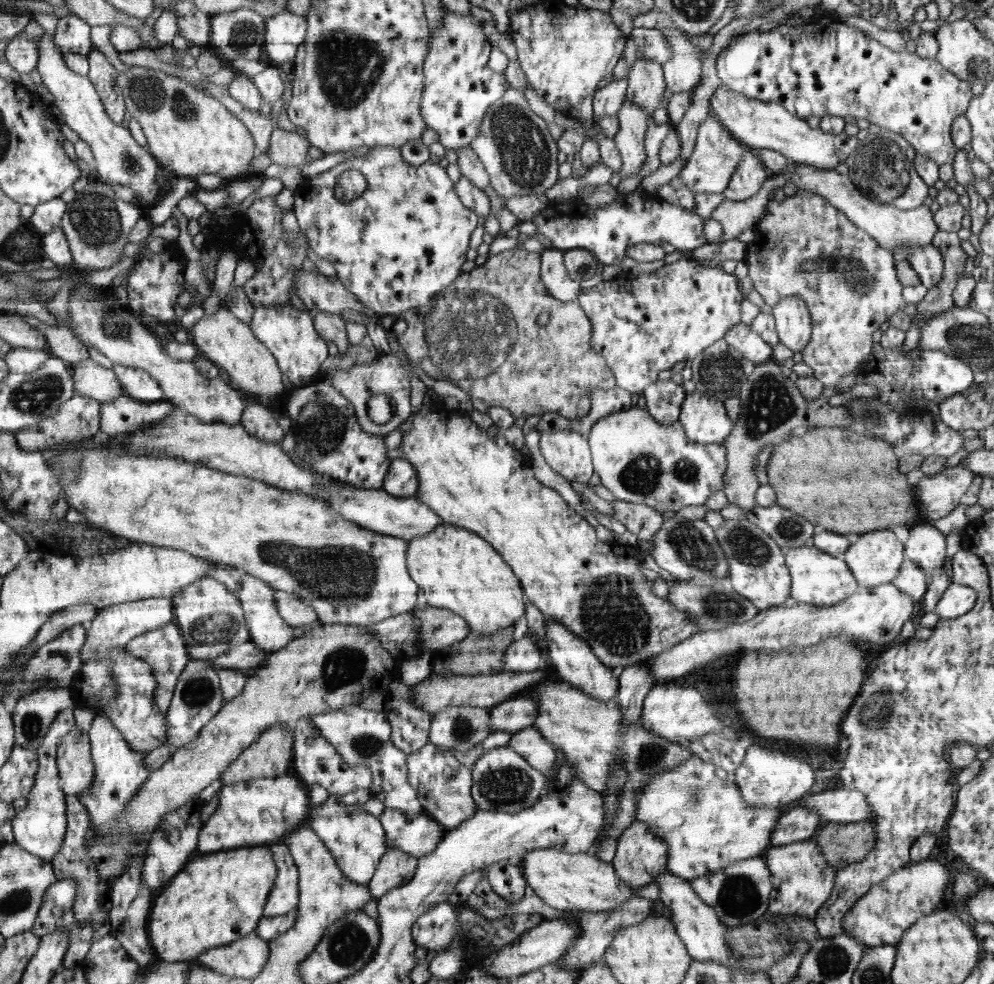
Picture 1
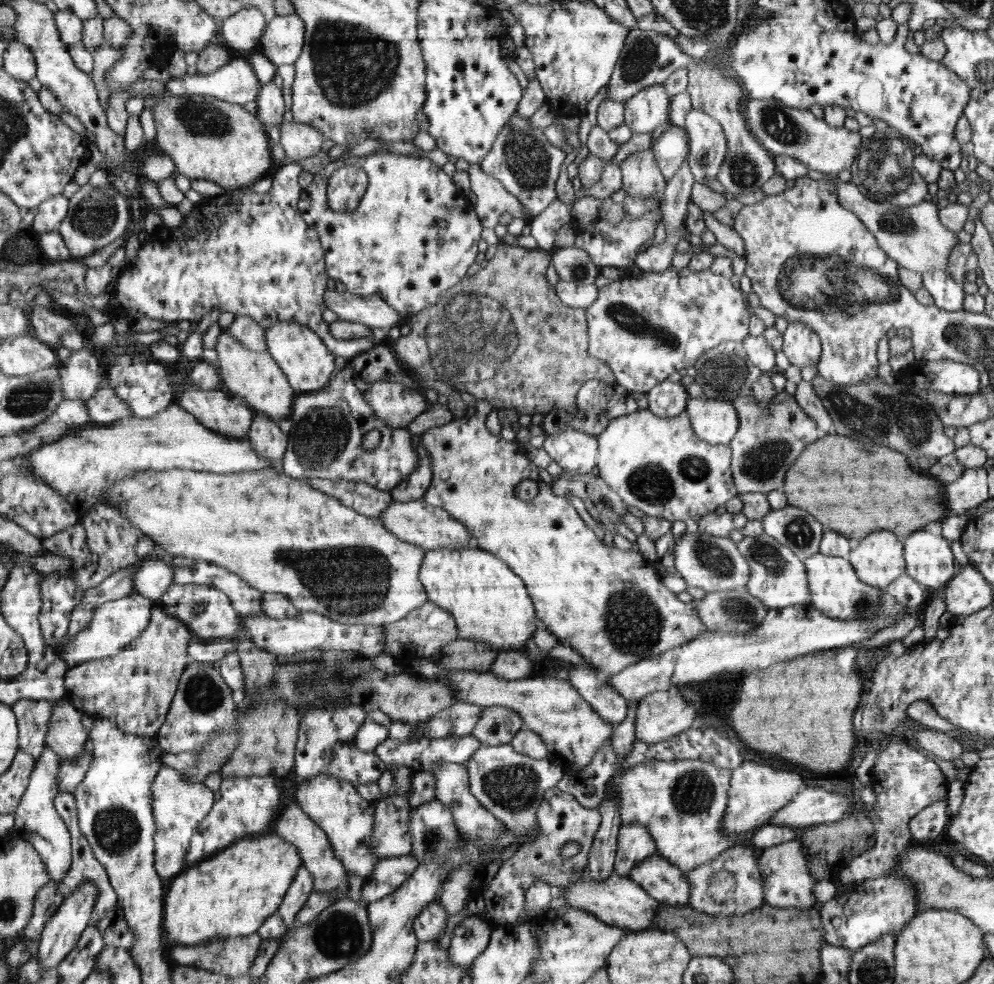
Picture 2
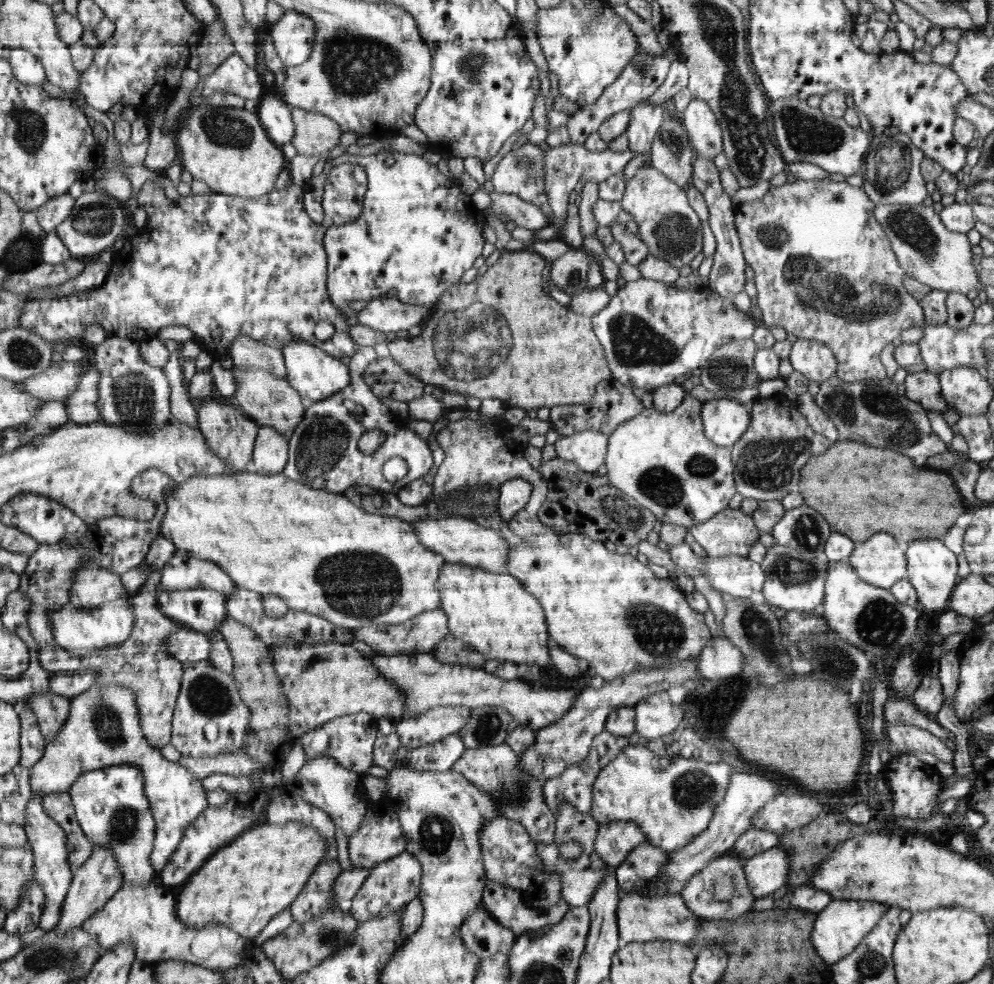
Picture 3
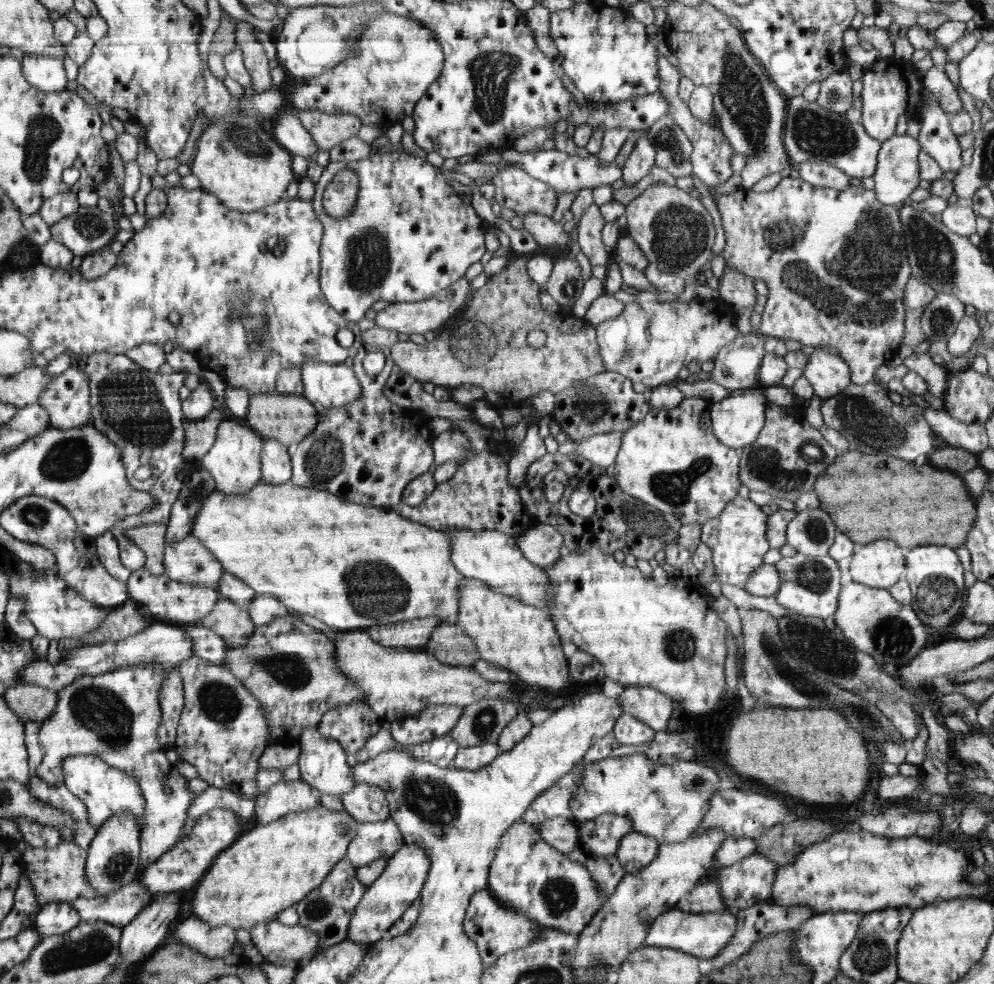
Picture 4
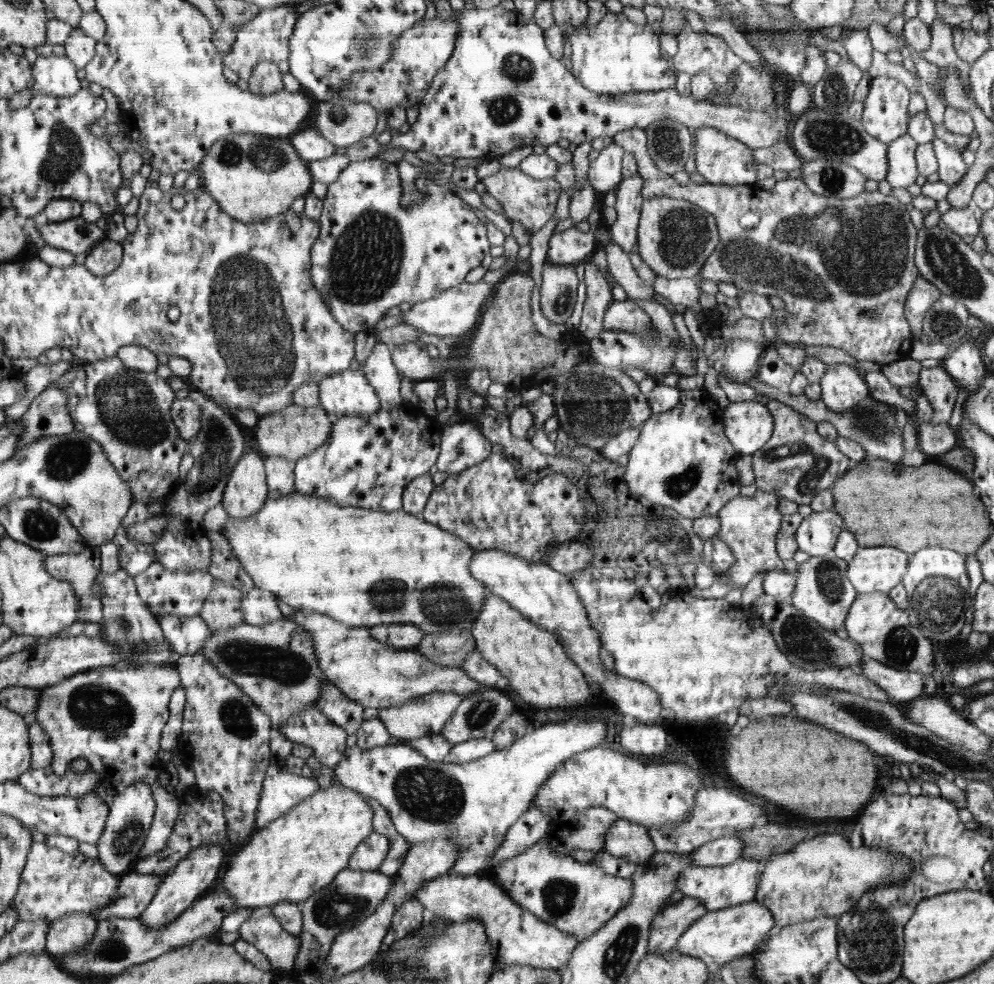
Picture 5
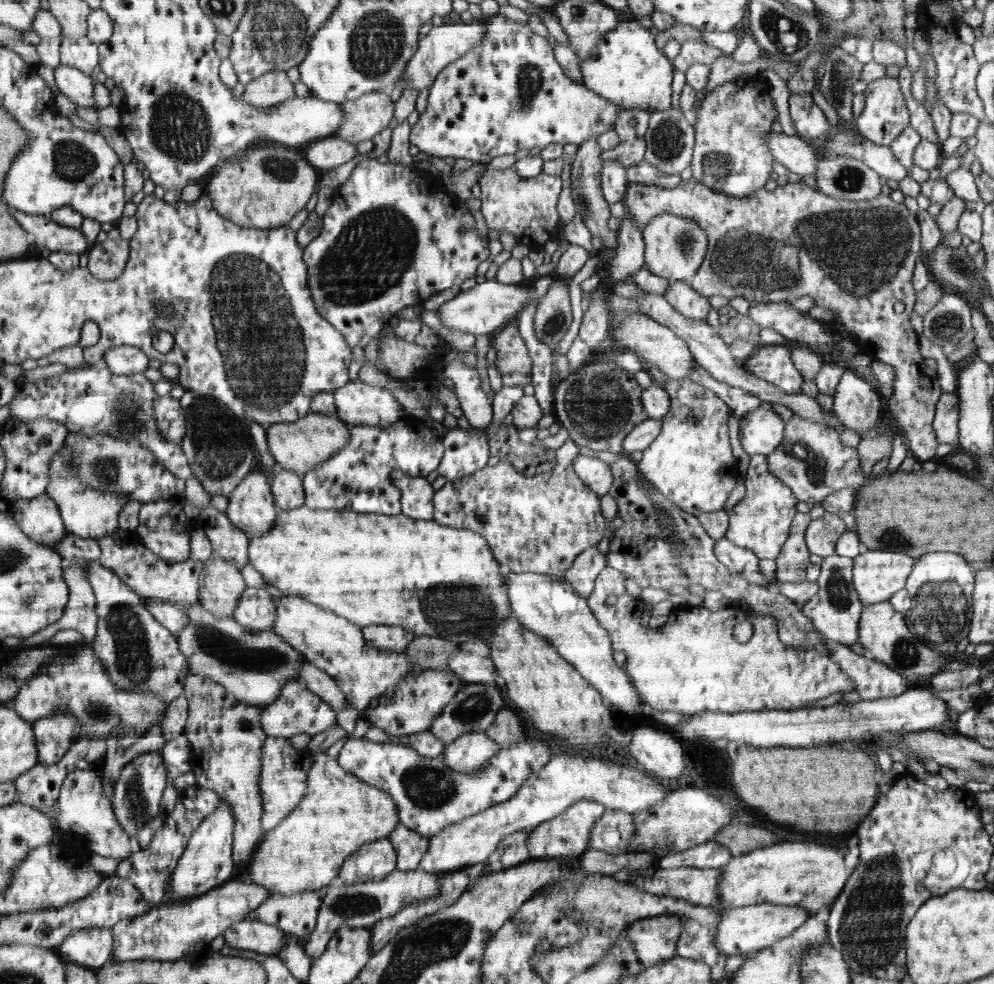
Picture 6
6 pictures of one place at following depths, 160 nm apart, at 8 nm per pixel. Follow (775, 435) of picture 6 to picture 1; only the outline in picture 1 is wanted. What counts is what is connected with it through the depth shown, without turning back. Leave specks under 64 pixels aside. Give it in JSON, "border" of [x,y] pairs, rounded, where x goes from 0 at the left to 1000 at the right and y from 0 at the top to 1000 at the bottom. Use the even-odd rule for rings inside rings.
{"border":[[[701,397],[689,402],[683,429],[693,446],[706,452],[726,452],[738,435],[728,409]]]}

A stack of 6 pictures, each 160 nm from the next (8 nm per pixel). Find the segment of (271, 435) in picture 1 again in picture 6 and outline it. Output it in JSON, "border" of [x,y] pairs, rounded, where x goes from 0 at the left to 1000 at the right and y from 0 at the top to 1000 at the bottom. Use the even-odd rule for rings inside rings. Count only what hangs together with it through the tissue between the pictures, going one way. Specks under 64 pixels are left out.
{"border":[[[280,472],[278,480],[272,488],[273,500],[280,518],[294,518],[304,514],[306,498],[304,498],[304,488],[298,480],[286,478]]]}

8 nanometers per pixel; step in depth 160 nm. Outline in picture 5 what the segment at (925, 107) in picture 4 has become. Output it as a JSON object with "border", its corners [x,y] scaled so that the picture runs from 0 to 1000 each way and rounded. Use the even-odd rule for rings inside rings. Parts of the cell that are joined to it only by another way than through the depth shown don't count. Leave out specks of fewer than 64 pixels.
{"border":[[[895,77],[876,81],[875,96],[869,102],[866,125],[870,133],[893,146],[912,135],[912,114],[916,93]],[[942,139],[939,142],[939,151],[945,167],[944,177],[946,183],[955,190],[961,188],[973,177],[974,168],[968,163],[967,154],[964,151],[952,147],[948,141]]]}

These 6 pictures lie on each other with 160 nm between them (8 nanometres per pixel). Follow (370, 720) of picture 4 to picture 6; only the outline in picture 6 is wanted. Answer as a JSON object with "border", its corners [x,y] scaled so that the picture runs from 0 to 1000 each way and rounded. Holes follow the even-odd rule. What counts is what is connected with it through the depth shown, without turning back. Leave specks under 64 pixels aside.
{"border":[[[307,671],[303,677],[300,690],[306,693],[307,697],[310,698],[315,705],[322,707],[331,714],[337,723],[349,717],[350,713],[339,697],[338,692],[318,676],[312,675]]]}

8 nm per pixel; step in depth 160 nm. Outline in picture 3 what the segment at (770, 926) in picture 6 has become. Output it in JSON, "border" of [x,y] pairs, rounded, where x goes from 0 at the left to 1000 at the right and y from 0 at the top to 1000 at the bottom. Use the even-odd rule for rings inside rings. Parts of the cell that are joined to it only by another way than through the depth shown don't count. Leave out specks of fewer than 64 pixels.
{"border":[[[628,909],[621,925],[624,952],[630,957],[680,956],[694,961],[705,951],[707,933],[694,926],[684,910],[650,913],[644,909]]]}

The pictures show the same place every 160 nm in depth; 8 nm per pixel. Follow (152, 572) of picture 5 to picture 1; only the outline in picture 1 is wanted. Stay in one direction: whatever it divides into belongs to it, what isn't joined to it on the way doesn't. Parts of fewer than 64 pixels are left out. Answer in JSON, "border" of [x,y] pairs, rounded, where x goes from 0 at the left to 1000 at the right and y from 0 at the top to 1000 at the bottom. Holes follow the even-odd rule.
{"border":[[[200,587],[183,598],[172,611],[175,620],[174,630],[183,643],[193,672],[203,671],[211,674],[213,670],[223,667],[233,658],[245,655],[254,650],[242,609],[226,592],[216,587]]]}

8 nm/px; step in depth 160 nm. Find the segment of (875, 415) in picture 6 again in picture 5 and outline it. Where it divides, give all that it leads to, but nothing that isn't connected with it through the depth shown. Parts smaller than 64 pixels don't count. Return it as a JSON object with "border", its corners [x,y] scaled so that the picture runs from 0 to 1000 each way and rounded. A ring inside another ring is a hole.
{"border":[[[833,367],[832,377],[829,377],[823,391],[826,394],[826,405],[829,408],[829,412],[834,417],[843,418],[843,421],[859,417],[863,413],[863,409],[875,402],[868,380],[855,371],[847,369],[836,371]]]}

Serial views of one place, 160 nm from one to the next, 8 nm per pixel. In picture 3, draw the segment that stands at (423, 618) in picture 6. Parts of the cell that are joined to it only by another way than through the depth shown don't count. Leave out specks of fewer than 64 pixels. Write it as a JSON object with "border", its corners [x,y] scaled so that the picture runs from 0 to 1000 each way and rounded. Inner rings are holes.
{"border":[[[241,480],[237,484],[229,484],[225,481],[216,484],[195,484],[189,486],[185,492],[177,491],[175,500],[167,502],[166,511],[167,520],[163,525],[160,541],[165,547],[170,547],[173,552],[178,553],[178,559],[189,560],[199,568],[206,568],[222,575],[222,578],[226,579],[227,583],[230,583],[241,598],[261,602],[265,606],[278,605],[287,609],[292,621],[314,623],[316,626],[327,628],[330,632],[341,637],[357,640],[364,638],[366,634],[399,635],[411,631],[423,623],[441,619],[444,616],[440,589],[444,579],[449,575],[449,569],[439,560],[433,559],[427,551],[424,551],[424,548],[420,546],[419,536],[414,532],[396,524],[372,521],[346,503],[310,495],[307,491],[290,487],[286,480],[276,483]]]}

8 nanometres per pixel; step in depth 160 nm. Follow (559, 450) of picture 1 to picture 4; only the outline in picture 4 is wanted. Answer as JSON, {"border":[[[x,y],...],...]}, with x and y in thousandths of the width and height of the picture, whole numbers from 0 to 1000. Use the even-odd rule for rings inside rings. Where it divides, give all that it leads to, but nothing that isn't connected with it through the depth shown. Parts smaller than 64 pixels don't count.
{"border":[[[626,439],[602,441],[600,444],[590,445],[589,448],[571,446],[563,453],[563,462],[579,462],[591,465],[596,472],[608,476],[616,474],[626,453]]]}

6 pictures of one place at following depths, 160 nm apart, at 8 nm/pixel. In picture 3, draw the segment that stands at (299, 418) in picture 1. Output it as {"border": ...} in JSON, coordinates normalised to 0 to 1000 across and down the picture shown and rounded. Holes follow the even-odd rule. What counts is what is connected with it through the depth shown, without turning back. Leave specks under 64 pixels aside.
{"border":[[[373,349],[361,352],[351,370],[352,390],[343,398],[318,408],[310,415],[307,427],[296,436],[292,445],[292,467],[286,478],[290,487],[341,503],[355,494],[370,494],[381,501],[399,503],[408,493],[435,480],[433,476],[436,459],[431,457],[431,451],[419,439],[400,435],[398,423],[388,415],[388,411],[380,405],[366,386],[367,374],[380,363]],[[370,437],[380,437],[387,441],[384,453],[372,461],[364,460],[360,456],[362,443]],[[397,463],[408,468],[410,482],[400,490],[390,490],[385,484],[384,473]]]}

